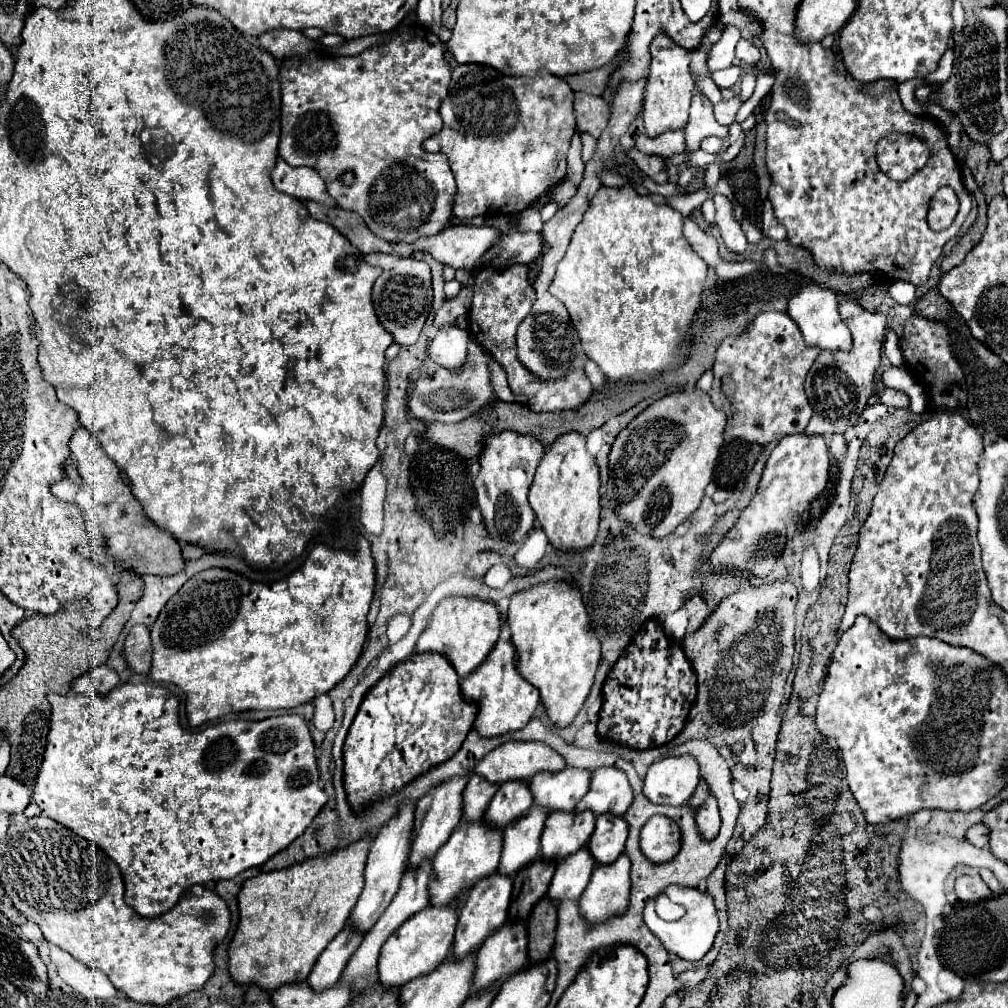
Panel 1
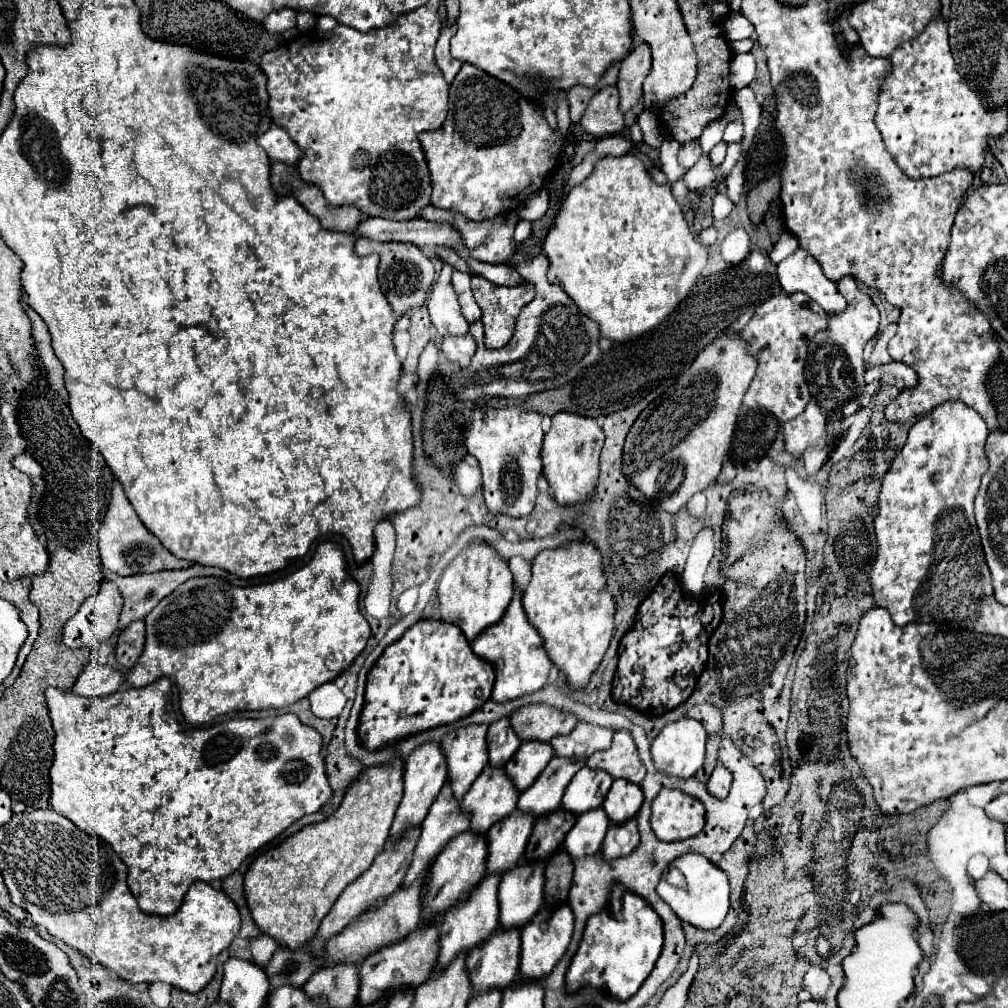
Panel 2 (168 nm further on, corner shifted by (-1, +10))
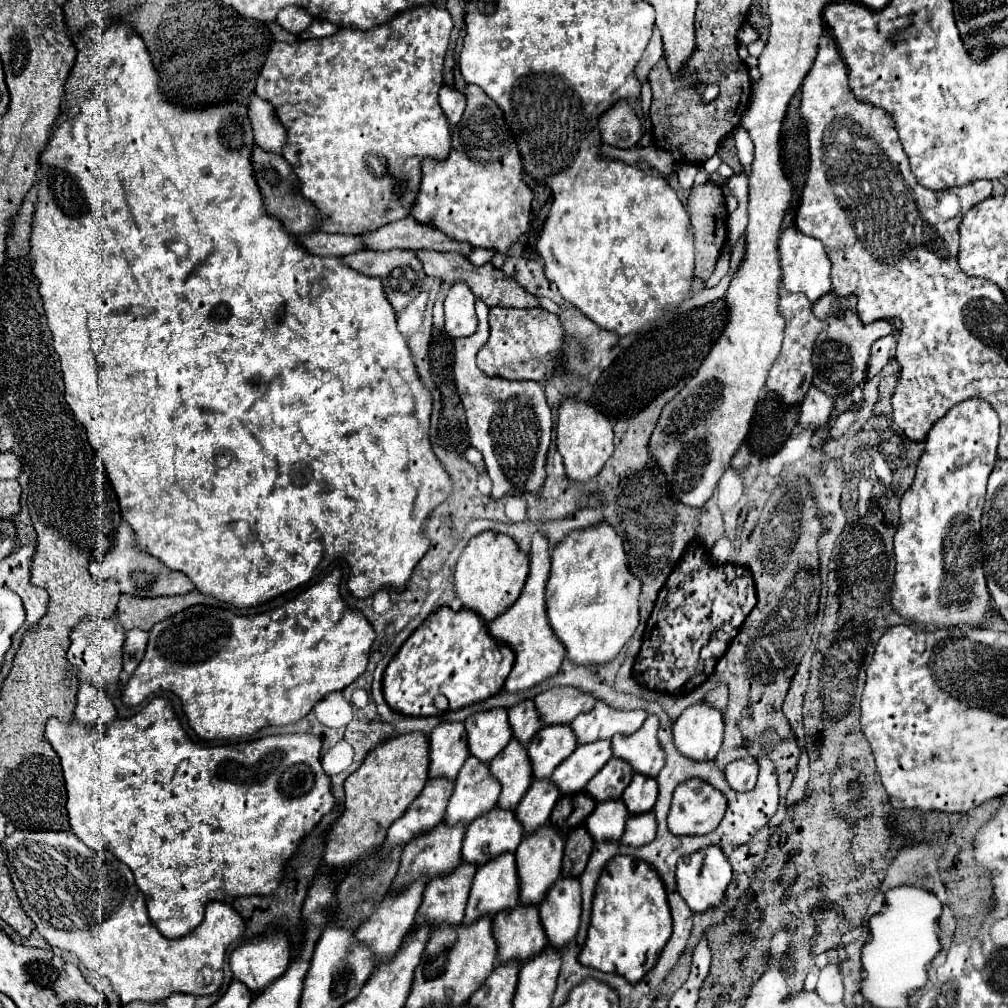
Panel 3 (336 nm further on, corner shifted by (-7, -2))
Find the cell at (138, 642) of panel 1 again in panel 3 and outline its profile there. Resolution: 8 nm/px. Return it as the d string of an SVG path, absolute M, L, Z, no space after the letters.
M126 631L126 639L124 639L124 671L128 675L142 661L146 645L148 645L148 633L146 631Z

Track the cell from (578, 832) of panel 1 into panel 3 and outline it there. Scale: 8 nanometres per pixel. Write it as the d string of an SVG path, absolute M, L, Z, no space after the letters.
M612 757L594 777L592 783L588 783L586 793L598 801L608 801L622 797L624 789L628 787L634 771L624 763L624 759Z

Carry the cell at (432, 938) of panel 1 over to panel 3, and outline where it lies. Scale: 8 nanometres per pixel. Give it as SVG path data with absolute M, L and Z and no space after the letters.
M494 807L488 815L474 819L472 825L468 825L462 845L462 859L484 865L504 851L516 851L522 837L524 827L520 827L516 813Z

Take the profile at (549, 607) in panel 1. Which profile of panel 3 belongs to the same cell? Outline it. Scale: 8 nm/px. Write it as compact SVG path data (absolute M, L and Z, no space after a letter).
M594 523L586 529L576 529L568 533L552 551L552 571L546 587L548 619L558 639L566 647L566 655L576 665L604 665L620 653L624 643L634 635L640 621L640 579L628 567L628 555L624 551L624 541L606 523Z

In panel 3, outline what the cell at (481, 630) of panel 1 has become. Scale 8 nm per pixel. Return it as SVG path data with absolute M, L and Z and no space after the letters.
M484 531L472 537L454 569L454 587L462 601L462 607L474 609L484 621L490 623L518 599L528 577L528 565L528 555L520 551L518 543L512 537L494 531Z

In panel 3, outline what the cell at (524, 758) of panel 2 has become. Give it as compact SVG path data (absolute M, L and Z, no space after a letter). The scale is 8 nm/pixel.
M568 723L542 727L528 743L528 755L532 759L534 779L550 777L552 771L578 747L576 735Z

